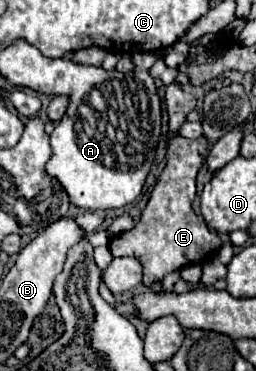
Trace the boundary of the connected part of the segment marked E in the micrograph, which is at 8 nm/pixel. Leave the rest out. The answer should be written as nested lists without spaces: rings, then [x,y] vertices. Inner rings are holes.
[[[176,136],[168,146],[168,162],[162,170],[146,208],[140,214],[140,220],[132,230],[120,232],[110,242],[112,256],[132,256],[138,258],[144,276],[142,284],[152,286],[160,282],[166,274],[180,270],[188,264],[202,264],[210,260],[222,246],[222,240],[216,232],[212,232],[206,222],[194,214],[192,200],[196,196],[196,174],[204,164],[208,154],[208,138],[200,136],[196,140],[188,140]]]

